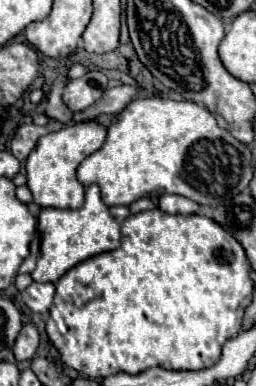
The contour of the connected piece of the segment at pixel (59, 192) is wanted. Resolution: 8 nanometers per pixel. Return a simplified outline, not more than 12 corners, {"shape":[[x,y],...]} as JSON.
{"shape":[[97,122],[39,138],[25,172],[41,208],[81,208],[77,166],[105,142]]}

